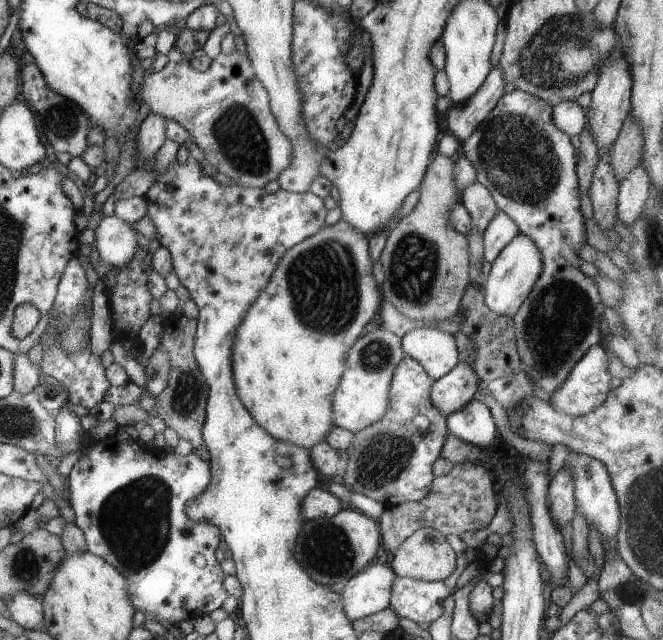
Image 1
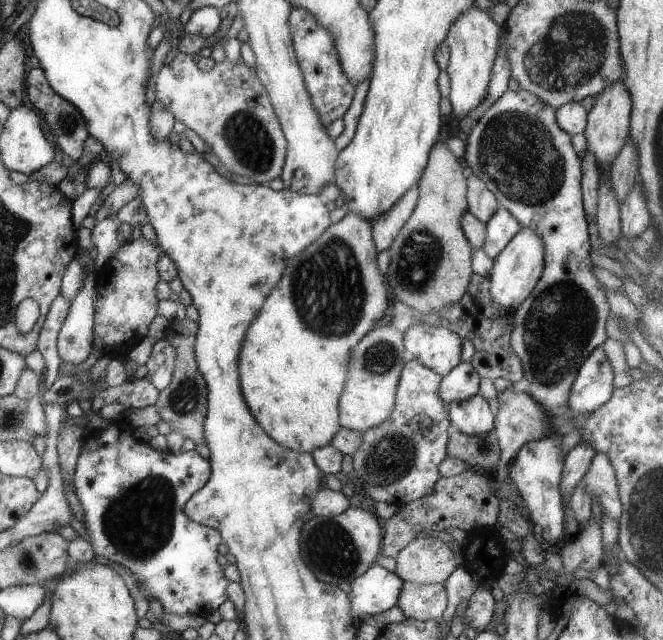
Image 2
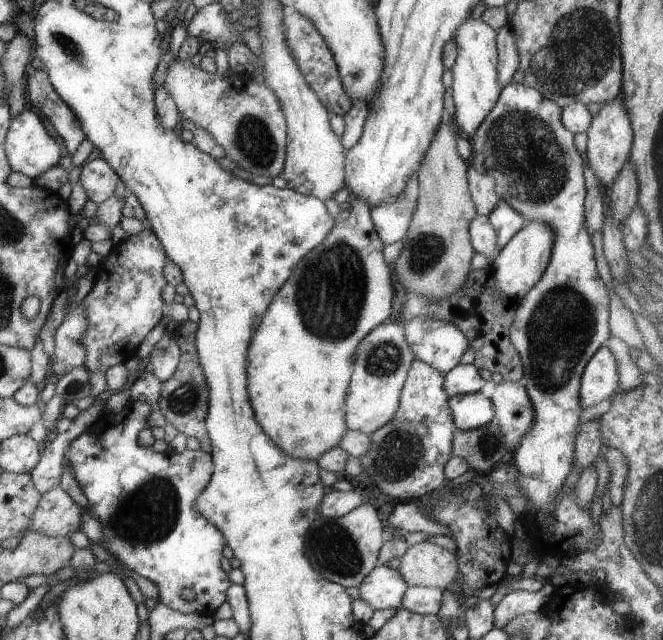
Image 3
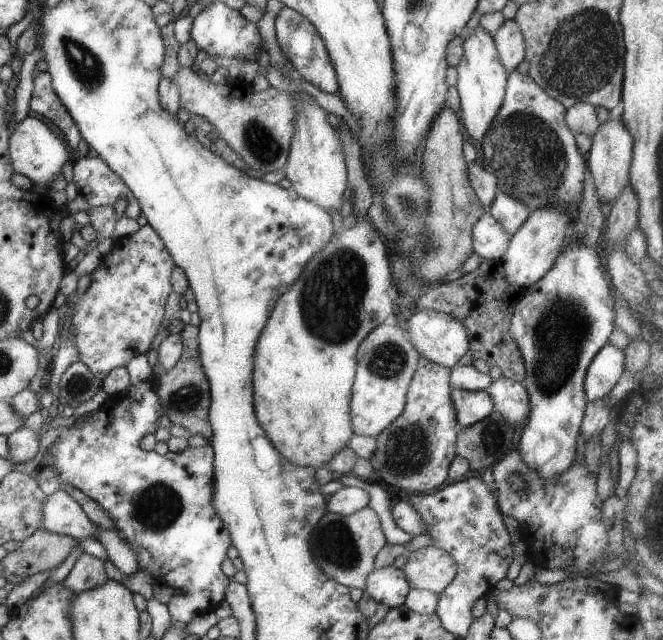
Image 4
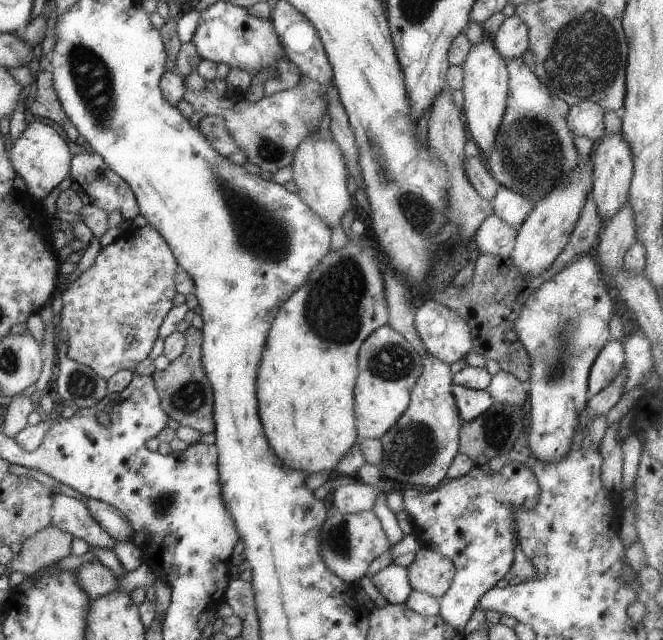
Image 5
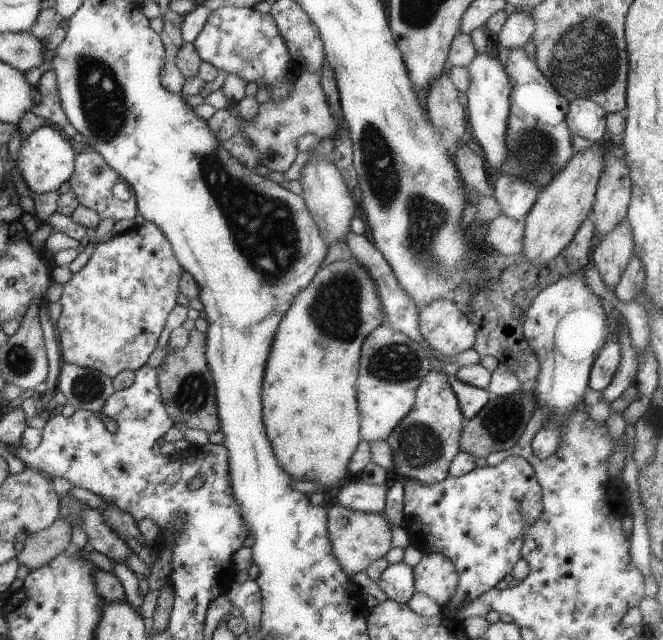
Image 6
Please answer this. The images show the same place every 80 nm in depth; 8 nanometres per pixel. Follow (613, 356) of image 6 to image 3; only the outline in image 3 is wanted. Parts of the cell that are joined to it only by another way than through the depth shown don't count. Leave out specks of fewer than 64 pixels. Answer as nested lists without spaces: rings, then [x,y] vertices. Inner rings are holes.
[[[606,346],[599,347],[587,361],[580,376],[578,399],[581,408],[593,406],[616,392],[617,364]]]

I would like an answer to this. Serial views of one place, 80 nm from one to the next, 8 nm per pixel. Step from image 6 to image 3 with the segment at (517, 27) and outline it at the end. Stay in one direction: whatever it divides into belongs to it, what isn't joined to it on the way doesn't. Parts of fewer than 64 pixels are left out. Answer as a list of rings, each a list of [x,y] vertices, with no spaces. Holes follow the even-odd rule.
[[[509,24],[496,30],[496,59],[497,78],[501,90],[511,80],[511,76],[518,68],[515,35]]]

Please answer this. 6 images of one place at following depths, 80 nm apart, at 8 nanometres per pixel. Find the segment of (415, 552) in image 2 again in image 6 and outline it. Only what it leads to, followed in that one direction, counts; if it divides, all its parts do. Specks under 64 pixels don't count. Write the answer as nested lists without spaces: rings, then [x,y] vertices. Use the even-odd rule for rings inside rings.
[[[423,553],[412,569],[414,592],[427,595],[443,607],[451,598],[458,579],[453,563],[439,553]]]

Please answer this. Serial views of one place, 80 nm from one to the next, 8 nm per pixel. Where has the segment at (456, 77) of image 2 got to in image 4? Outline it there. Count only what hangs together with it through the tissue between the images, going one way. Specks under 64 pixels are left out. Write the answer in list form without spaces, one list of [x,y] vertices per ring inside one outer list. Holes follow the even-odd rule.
[[[481,26],[476,27],[473,34],[465,34],[462,44],[463,54],[456,66],[456,86],[459,97],[459,111],[457,113],[464,134],[481,143],[501,106],[508,72],[501,64],[493,35],[486,32]]]

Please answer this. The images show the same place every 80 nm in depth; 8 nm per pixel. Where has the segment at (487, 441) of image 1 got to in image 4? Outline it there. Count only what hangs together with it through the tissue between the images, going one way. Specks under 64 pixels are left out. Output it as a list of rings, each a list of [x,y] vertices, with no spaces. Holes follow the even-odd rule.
[[[450,389],[450,397],[459,427],[469,426],[493,410],[491,397],[486,391]]]

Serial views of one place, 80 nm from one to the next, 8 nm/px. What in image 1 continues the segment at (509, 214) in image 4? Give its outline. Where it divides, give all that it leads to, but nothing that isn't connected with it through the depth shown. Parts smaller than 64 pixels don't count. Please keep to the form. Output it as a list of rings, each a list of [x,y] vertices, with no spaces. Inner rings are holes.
[[[498,210],[482,234],[482,260],[492,263],[517,233],[517,225],[503,211]]]

